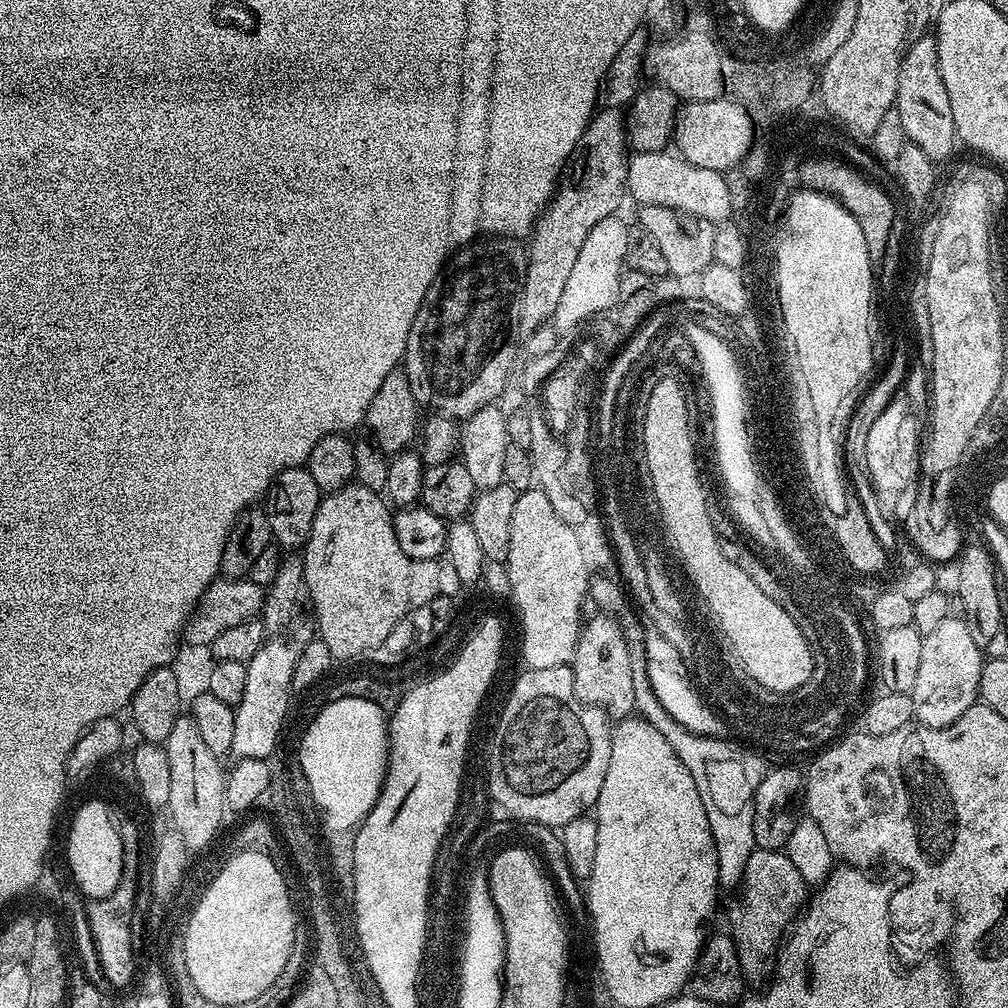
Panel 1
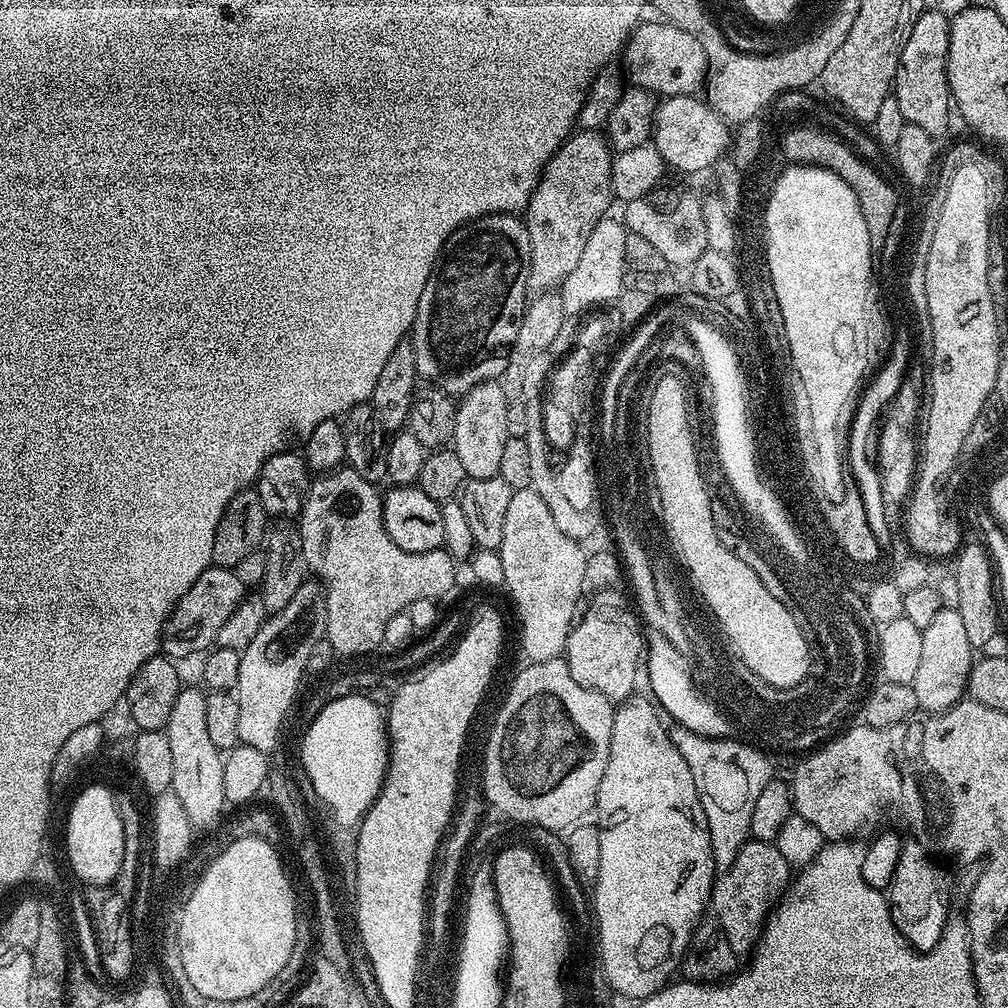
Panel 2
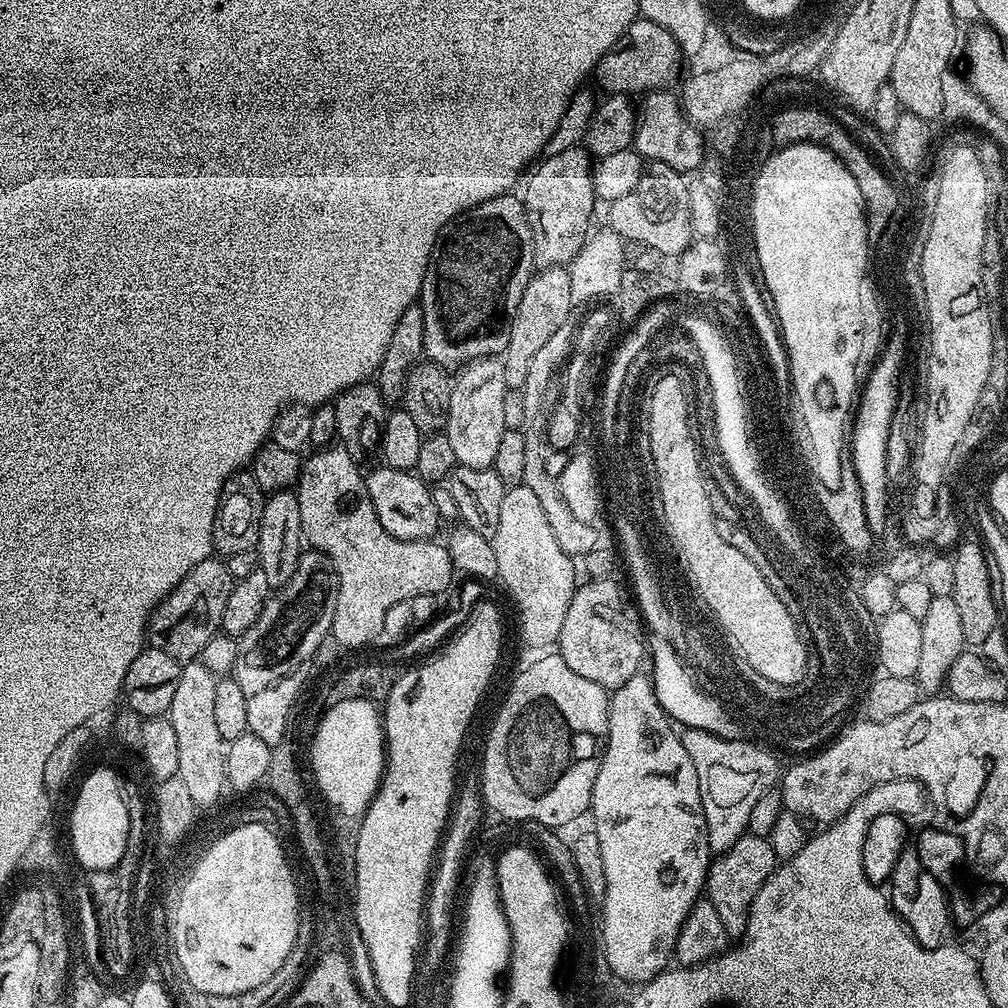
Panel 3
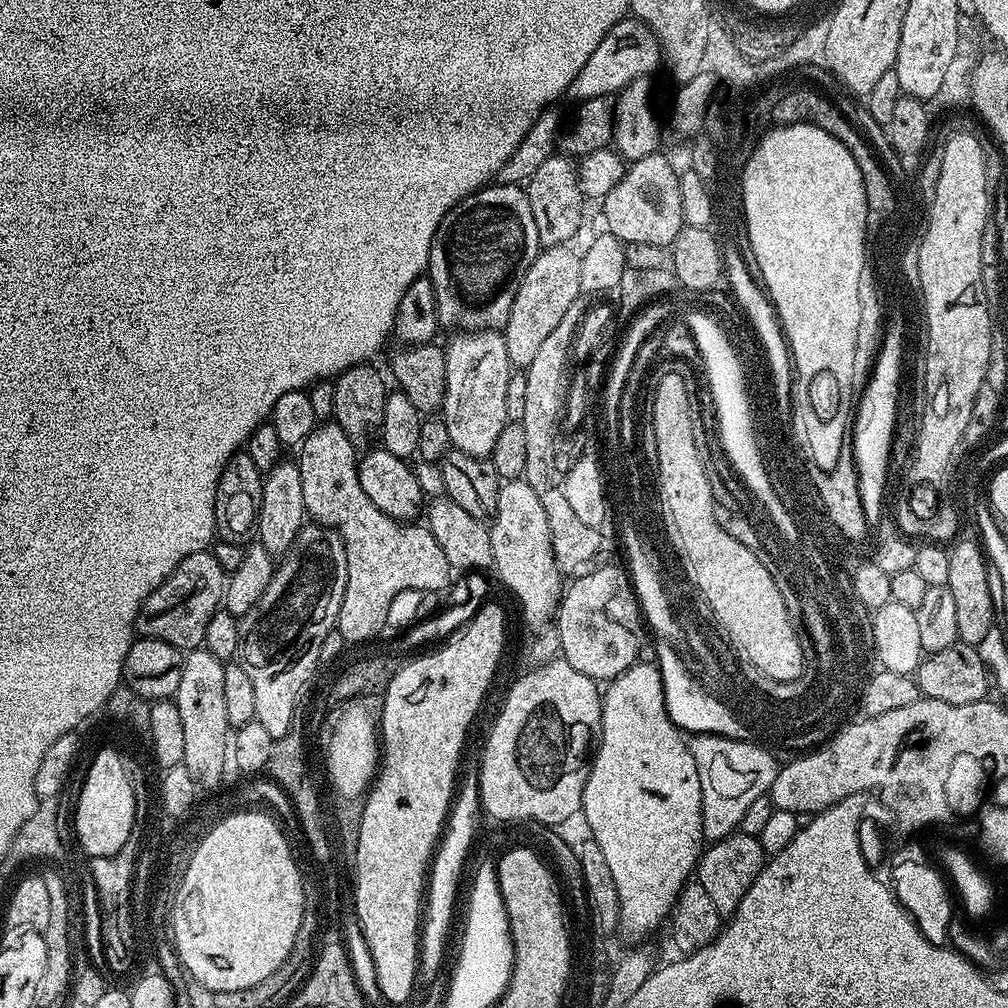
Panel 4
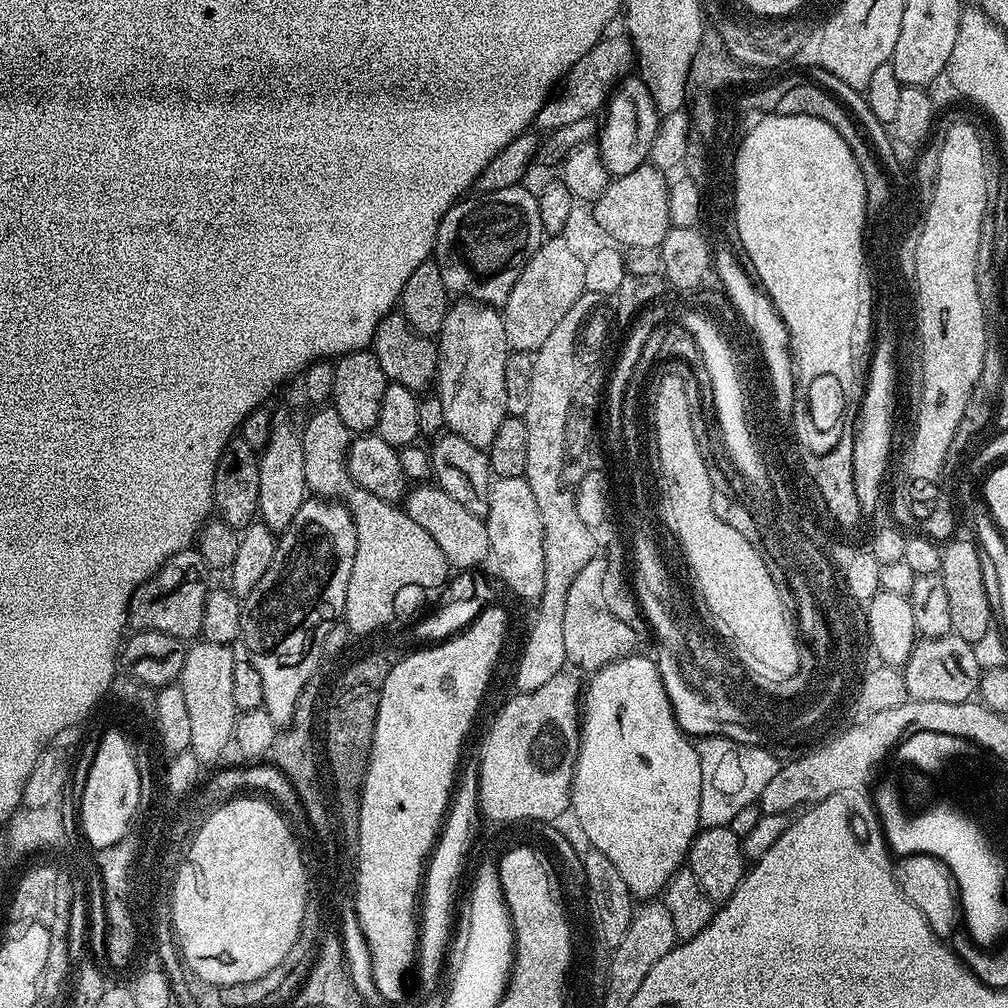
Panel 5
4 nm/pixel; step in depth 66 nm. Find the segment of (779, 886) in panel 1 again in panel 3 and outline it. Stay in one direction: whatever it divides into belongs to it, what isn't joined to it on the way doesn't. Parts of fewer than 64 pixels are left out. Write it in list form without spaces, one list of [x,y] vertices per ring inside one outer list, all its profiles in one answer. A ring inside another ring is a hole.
[[[745,834],[734,842],[734,846],[719,853],[708,865],[708,883],[706,899],[718,910],[722,926],[726,926],[729,937],[739,938],[744,935],[748,921],[748,911],[758,894],[758,890],[778,867],[778,857],[767,838]]]

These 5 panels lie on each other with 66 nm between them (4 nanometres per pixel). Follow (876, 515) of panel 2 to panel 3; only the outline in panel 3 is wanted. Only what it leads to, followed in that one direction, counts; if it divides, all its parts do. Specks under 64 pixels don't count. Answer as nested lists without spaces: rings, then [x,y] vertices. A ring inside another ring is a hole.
[[[886,340],[884,355],[881,355],[876,362],[880,365],[880,372],[867,373],[868,385],[863,385],[858,398],[864,402],[864,412],[854,412],[854,423],[852,426],[852,465],[858,474],[858,482],[862,490],[862,506],[866,510],[866,522],[873,534],[883,533],[889,527],[888,520],[888,435],[890,426],[896,414],[898,403],[898,381],[896,381],[896,356],[900,355],[900,340]]]

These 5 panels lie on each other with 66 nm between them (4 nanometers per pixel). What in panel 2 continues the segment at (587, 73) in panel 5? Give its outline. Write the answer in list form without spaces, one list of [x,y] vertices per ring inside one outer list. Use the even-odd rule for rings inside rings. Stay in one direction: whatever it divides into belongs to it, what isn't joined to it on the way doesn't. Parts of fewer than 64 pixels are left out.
[[[660,18],[655,19],[645,19],[637,24],[624,43],[622,71],[627,83],[645,88],[660,98],[699,93],[705,87],[708,74],[707,58],[699,38],[677,24],[669,24]]]

